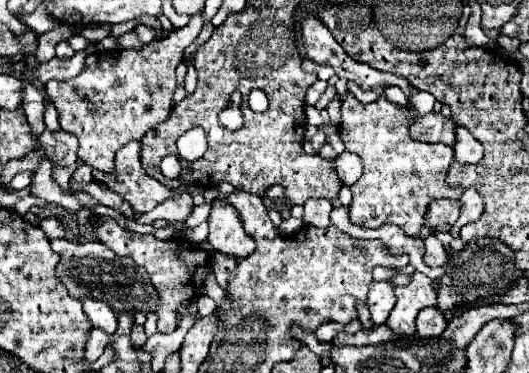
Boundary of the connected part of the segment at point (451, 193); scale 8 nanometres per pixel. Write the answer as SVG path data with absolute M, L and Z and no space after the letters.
M352 93L342 103L340 137L346 151L360 155L364 163L364 175L350 187L350 221L360 227L378 229L386 223L402 227L410 237L418 237L426 223L428 205L432 199L460 199L462 189L446 183L448 167L454 161L452 147L416 143L408 135L412 113L394 105L386 97L374 103L360 103Z

